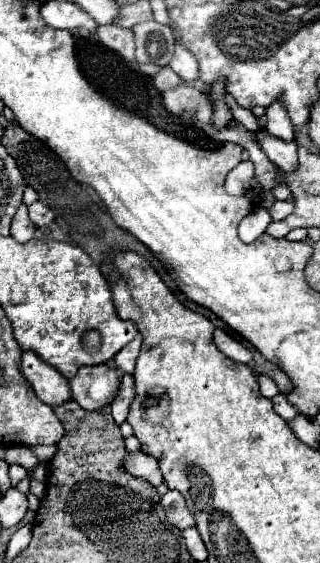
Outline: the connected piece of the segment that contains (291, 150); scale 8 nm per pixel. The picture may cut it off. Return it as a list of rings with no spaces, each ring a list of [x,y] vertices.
[[[261,130],[261,132],[255,132],[257,136],[257,142],[259,146],[263,148],[263,152],[267,154],[267,158],[279,166],[283,172],[293,172],[299,162],[297,162],[297,142],[283,142],[275,136],[271,136],[269,132]]]

